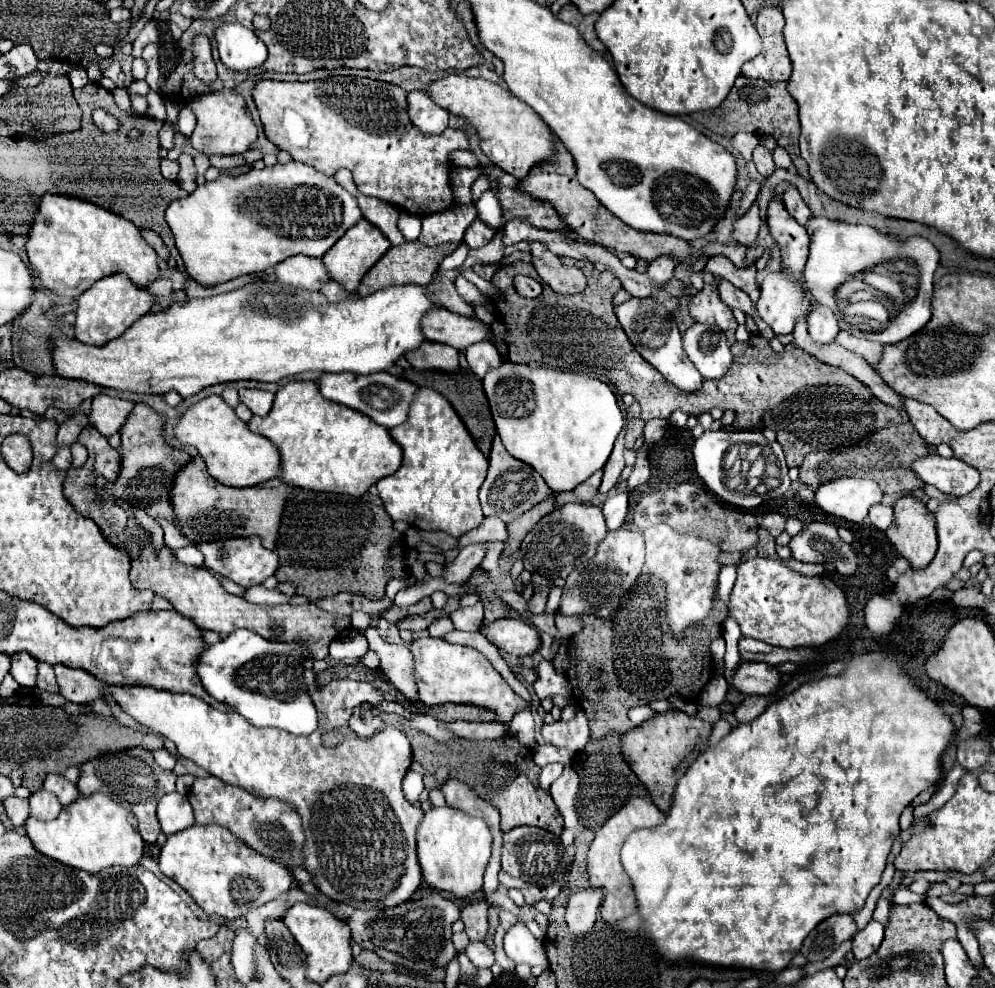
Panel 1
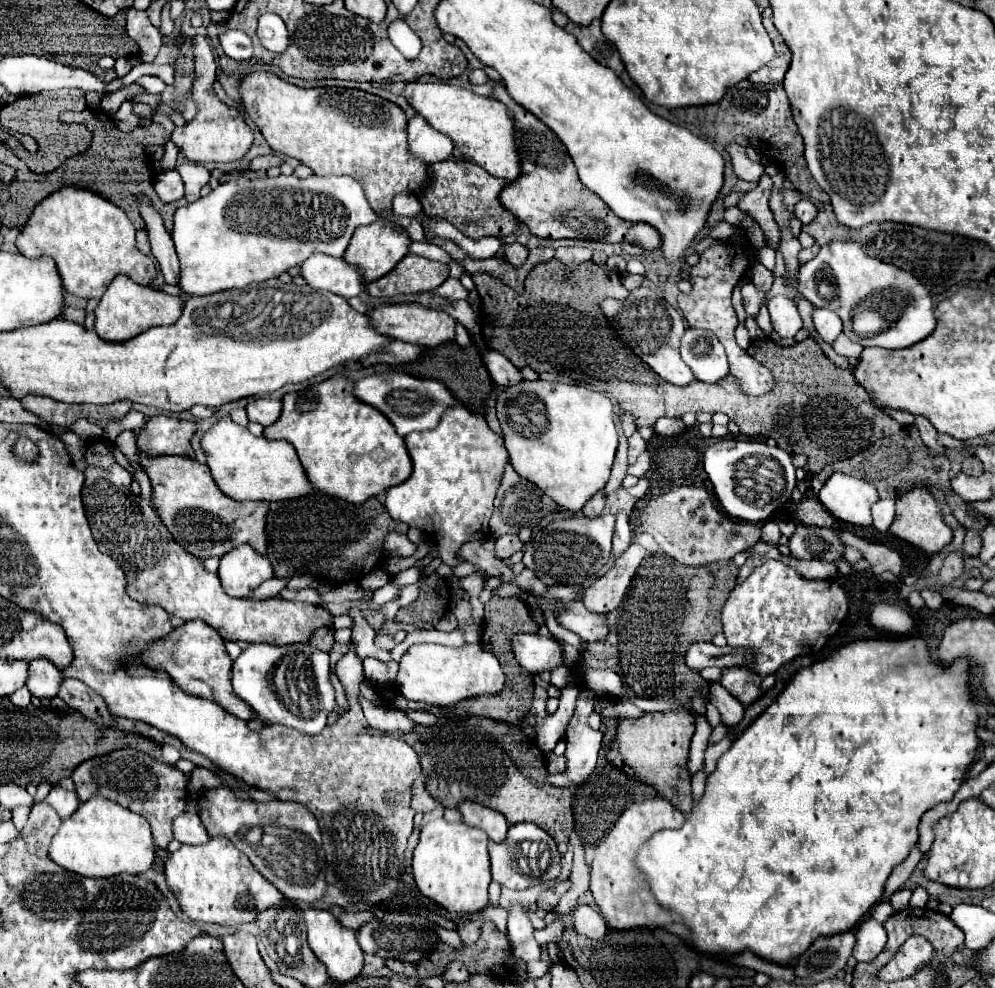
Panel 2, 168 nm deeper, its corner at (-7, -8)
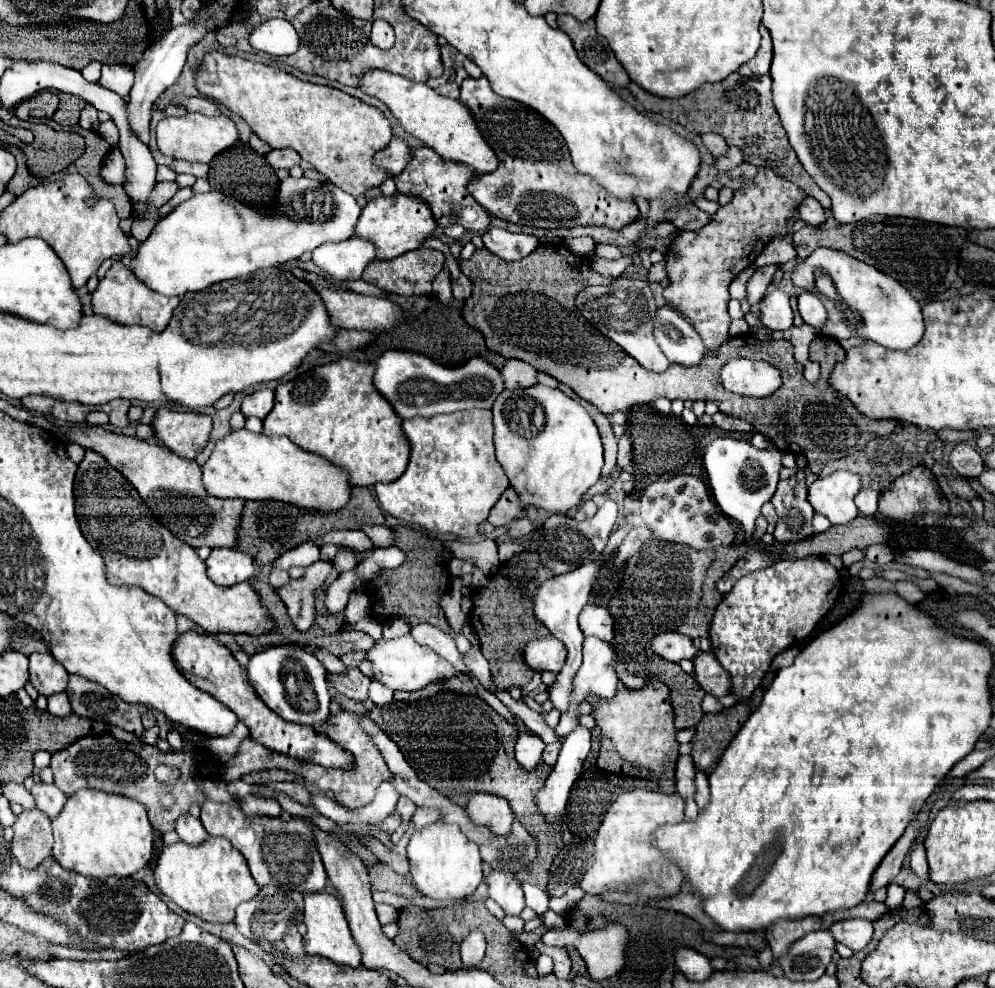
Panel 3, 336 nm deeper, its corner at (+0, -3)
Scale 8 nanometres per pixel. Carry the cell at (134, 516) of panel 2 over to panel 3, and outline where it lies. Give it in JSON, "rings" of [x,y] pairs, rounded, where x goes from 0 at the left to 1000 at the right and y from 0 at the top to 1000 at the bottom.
{"rings":[[[86,455],[84,466],[78,470],[74,506],[80,536],[90,553],[103,561],[105,581],[111,591],[141,593],[149,601],[159,603],[177,621],[191,626],[211,642],[263,642],[273,638],[273,628],[253,593],[249,589],[229,595],[217,593],[207,583],[207,571],[201,567],[197,555],[185,551],[155,526],[135,492],[92,455]]]}

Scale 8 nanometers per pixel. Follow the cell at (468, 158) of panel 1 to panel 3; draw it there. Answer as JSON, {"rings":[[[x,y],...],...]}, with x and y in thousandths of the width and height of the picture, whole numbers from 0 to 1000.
{"rings":[[[394,140],[392,146],[376,158],[376,162],[380,170],[386,170],[392,178],[398,178],[412,162],[412,148],[408,148],[402,140]]]}

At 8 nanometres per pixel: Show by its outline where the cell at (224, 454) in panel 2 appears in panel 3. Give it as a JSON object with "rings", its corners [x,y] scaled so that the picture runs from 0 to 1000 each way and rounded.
{"rings":[[[247,433],[233,435],[217,449],[213,462],[203,472],[207,498],[217,504],[243,506],[281,506],[304,516],[338,518],[352,506],[352,488],[348,474],[342,474],[328,464],[308,457],[287,441],[255,439]]]}

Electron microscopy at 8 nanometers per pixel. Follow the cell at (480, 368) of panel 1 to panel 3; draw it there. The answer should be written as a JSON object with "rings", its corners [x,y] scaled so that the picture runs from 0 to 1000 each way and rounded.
{"rings":[[[509,364],[507,372],[505,372],[505,381],[507,381],[507,391],[517,395],[517,393],[531,393],[535,389],[541,389],[539,383],[539,372],[535,372],[533,368],[525,366],[525,364]]]}

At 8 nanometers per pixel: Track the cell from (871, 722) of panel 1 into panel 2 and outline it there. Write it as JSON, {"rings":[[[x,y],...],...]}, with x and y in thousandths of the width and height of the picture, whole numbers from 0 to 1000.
{"rings":[[[904,647],[904,649],[859,649],[841,657],[829,669],[821,669],[811,677],[801,679],[781,710],[771,716],[759,732],[755,732],[745,746],[741,746],[731,762],[721,770],[719,780],[711,786],[709,803],[696,813],[696,819],[684,839],[660,841],[648,851],[640,863],[640,878],[648,884],[654,904],[666,916],[666,920],[680,926],[692,940],[692,954],[713,967],[739,969],[747,963],[755,963],[767,973],[791,977],[803,969],[821,948],[835,948],[855,942],[863,932],[881,916],[889,904],[889,894],[897,882],[922,853],[922,835],[930,821],[956,811],[960,801],[976,776],[984,748],[980,744],[982,720],[978,716],[972,691],[972,669],[960,669],[956,675],[944,675],[936,669],[928,647]]]}

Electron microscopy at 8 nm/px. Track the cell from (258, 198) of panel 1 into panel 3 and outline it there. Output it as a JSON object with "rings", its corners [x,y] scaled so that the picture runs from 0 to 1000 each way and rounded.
{"rings":[[[312,180],[283,182],[271,215],[255,213],[223,194],[199,196],[159,223],[153,237],[139,247],[133,275],[165,300],[201,296],[217,285],[302,261],[326,245],[350,243],[356,239],[362,215],[356,198],[332,184]]]}

